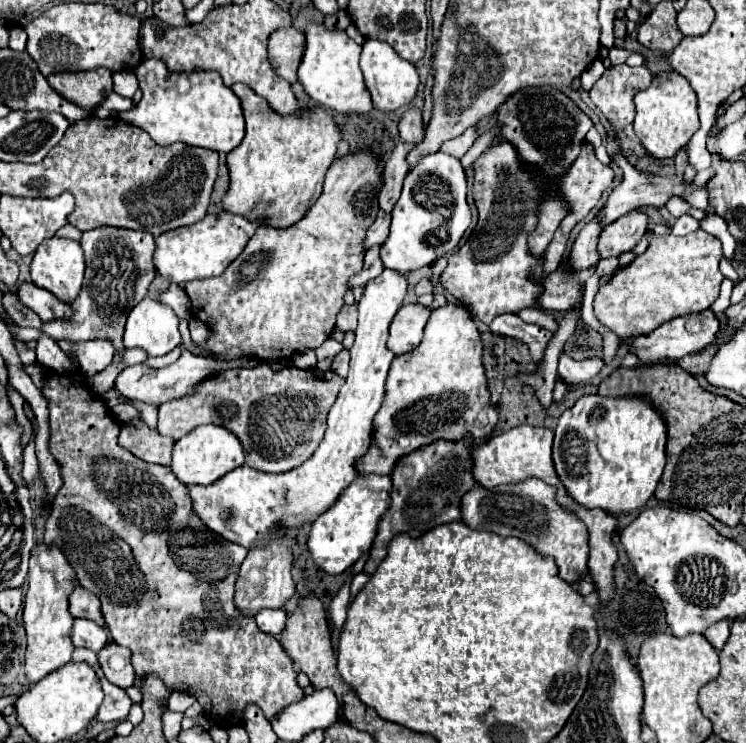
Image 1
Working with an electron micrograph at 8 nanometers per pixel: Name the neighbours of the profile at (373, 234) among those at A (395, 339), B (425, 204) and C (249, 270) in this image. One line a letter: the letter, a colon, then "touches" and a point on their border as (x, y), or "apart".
A: apart
B: touches (388, 229)
C: touches (367, 230)

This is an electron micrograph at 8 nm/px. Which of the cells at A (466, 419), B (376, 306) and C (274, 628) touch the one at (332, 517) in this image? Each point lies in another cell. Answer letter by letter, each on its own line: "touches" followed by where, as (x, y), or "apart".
A: touches (374, 474)
B: touches (335, 501)
C: apart

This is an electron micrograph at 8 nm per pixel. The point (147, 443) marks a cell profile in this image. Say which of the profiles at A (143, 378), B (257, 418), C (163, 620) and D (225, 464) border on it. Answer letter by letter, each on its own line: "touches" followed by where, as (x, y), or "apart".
A: apart
B: touches (165, 435)
C: touches (135, 455)
D: touches (171, 453)

